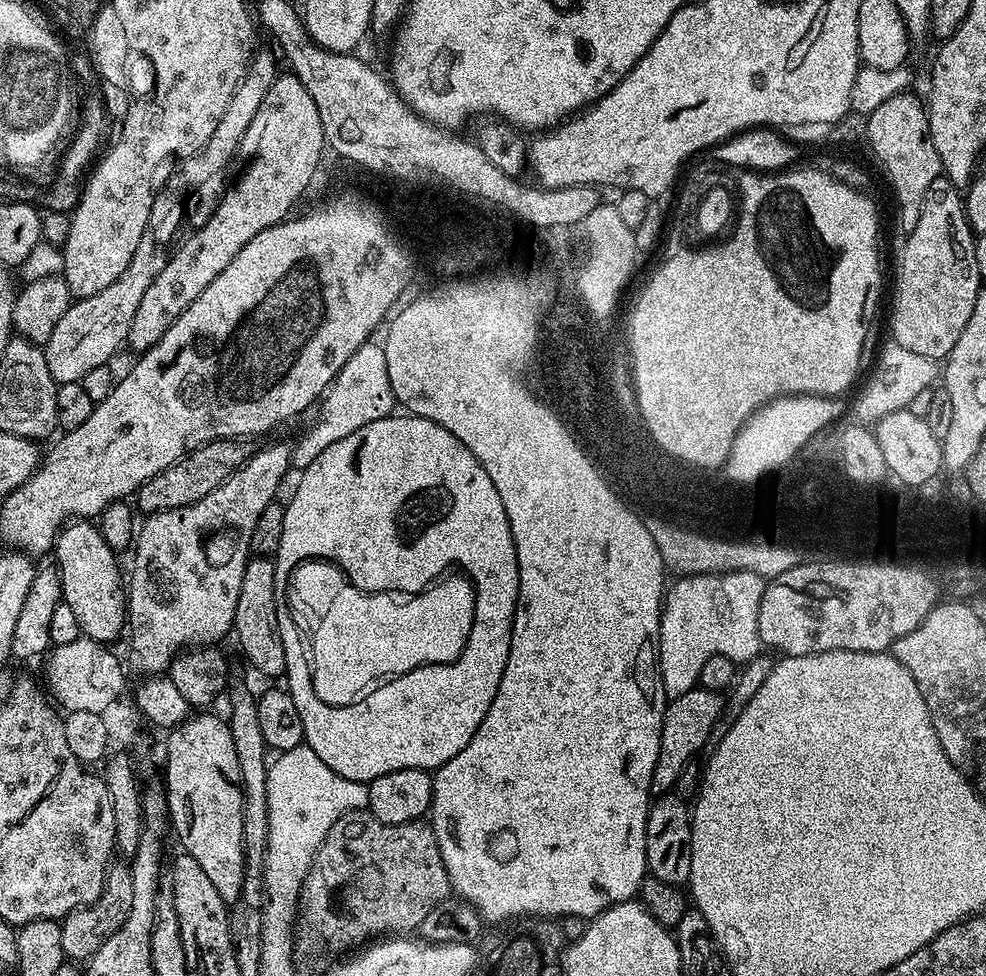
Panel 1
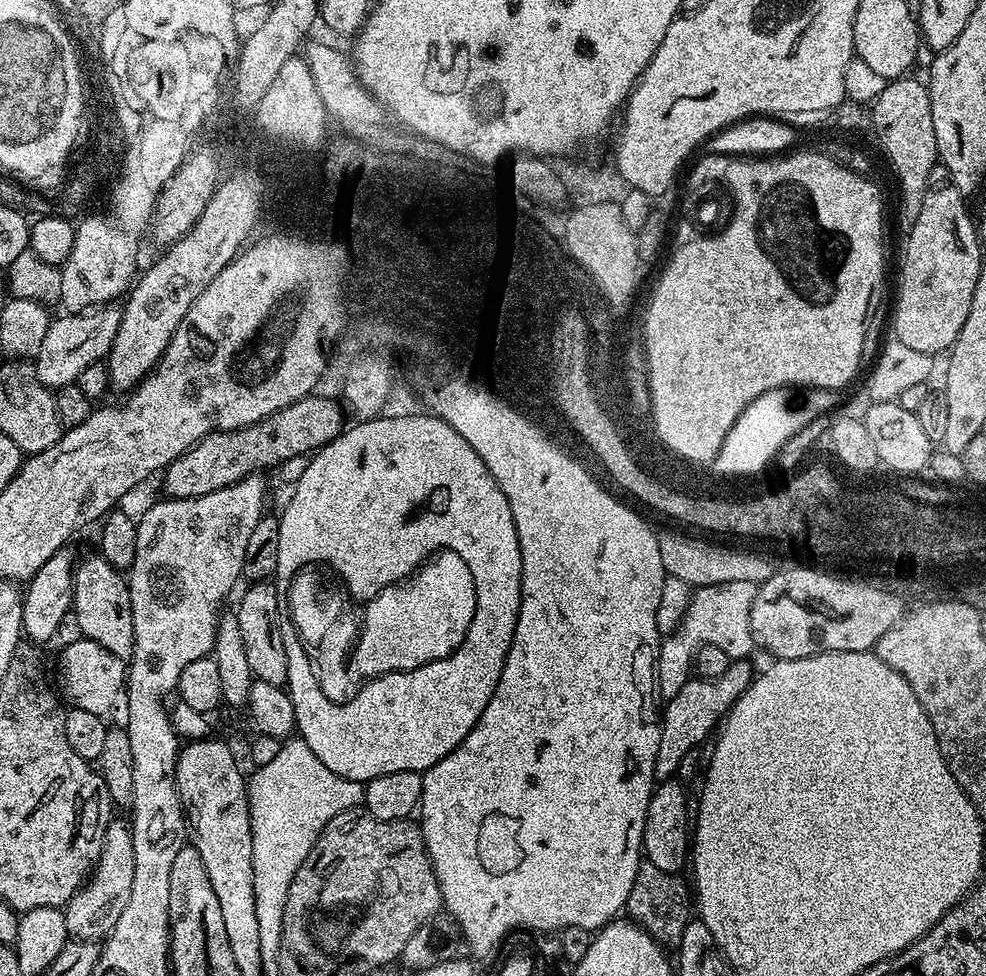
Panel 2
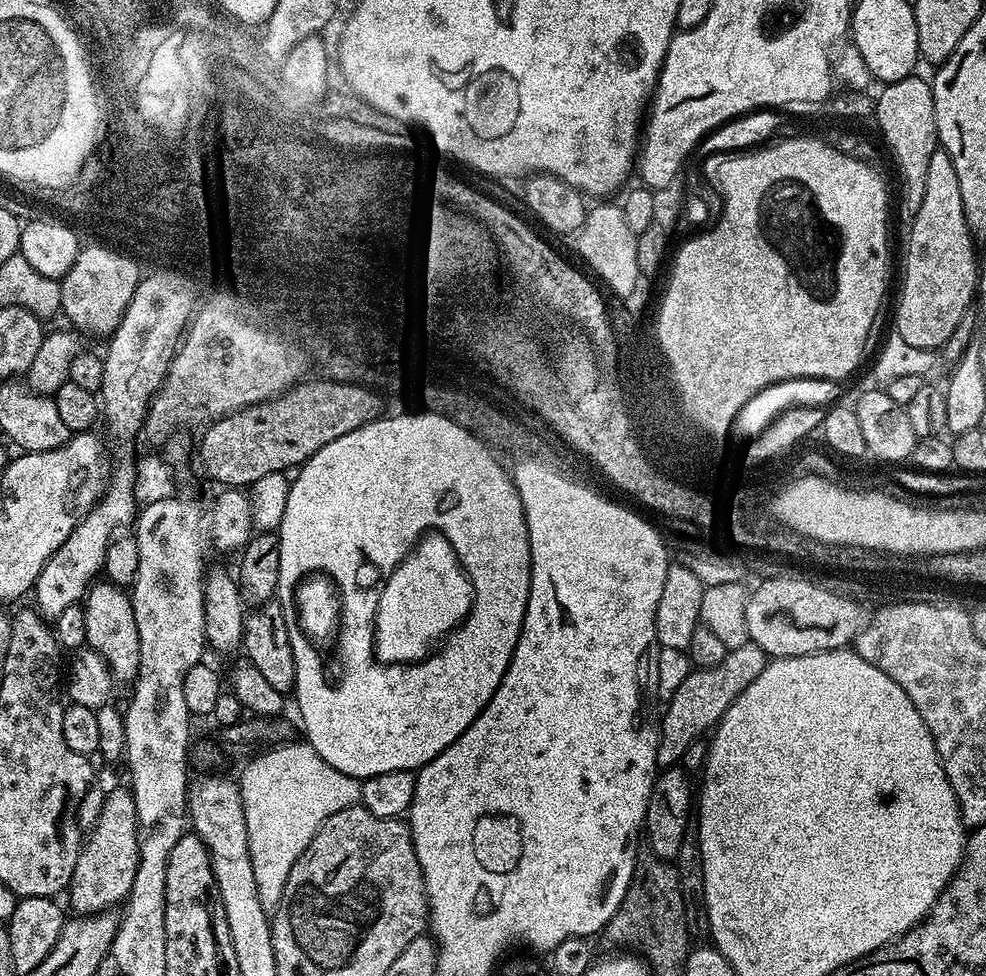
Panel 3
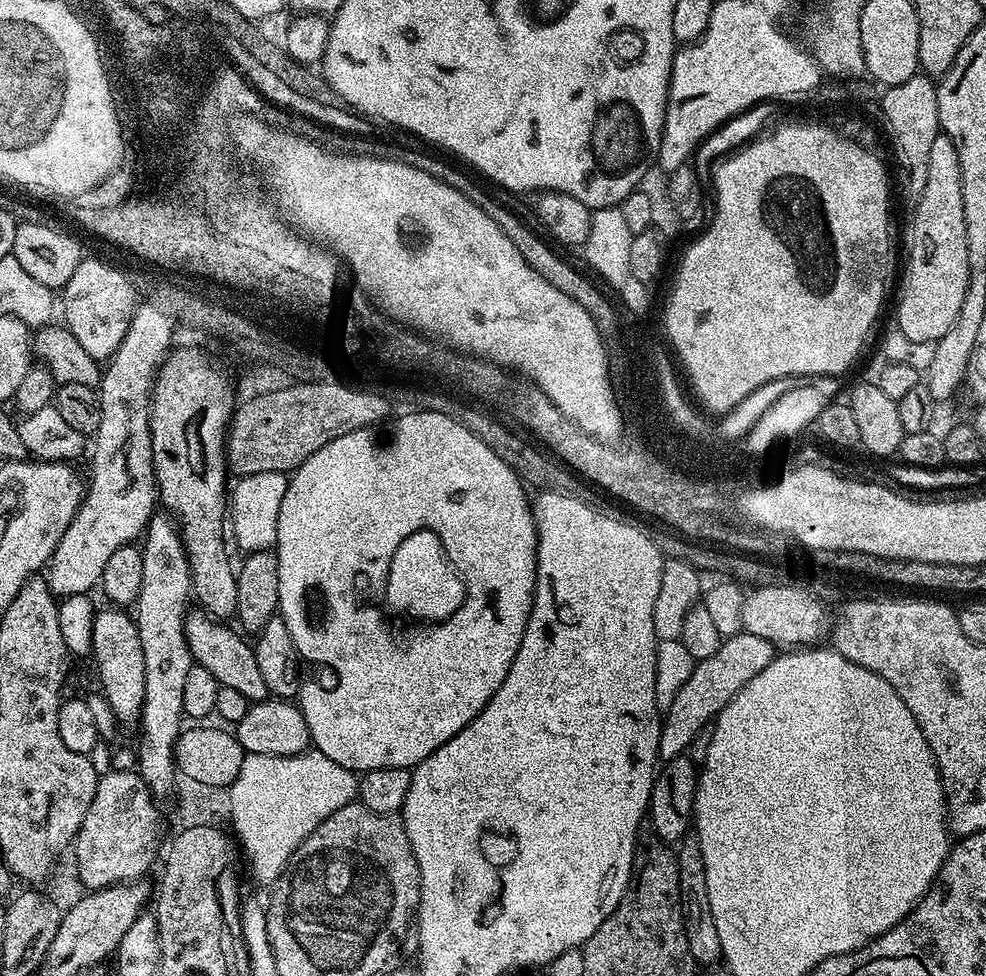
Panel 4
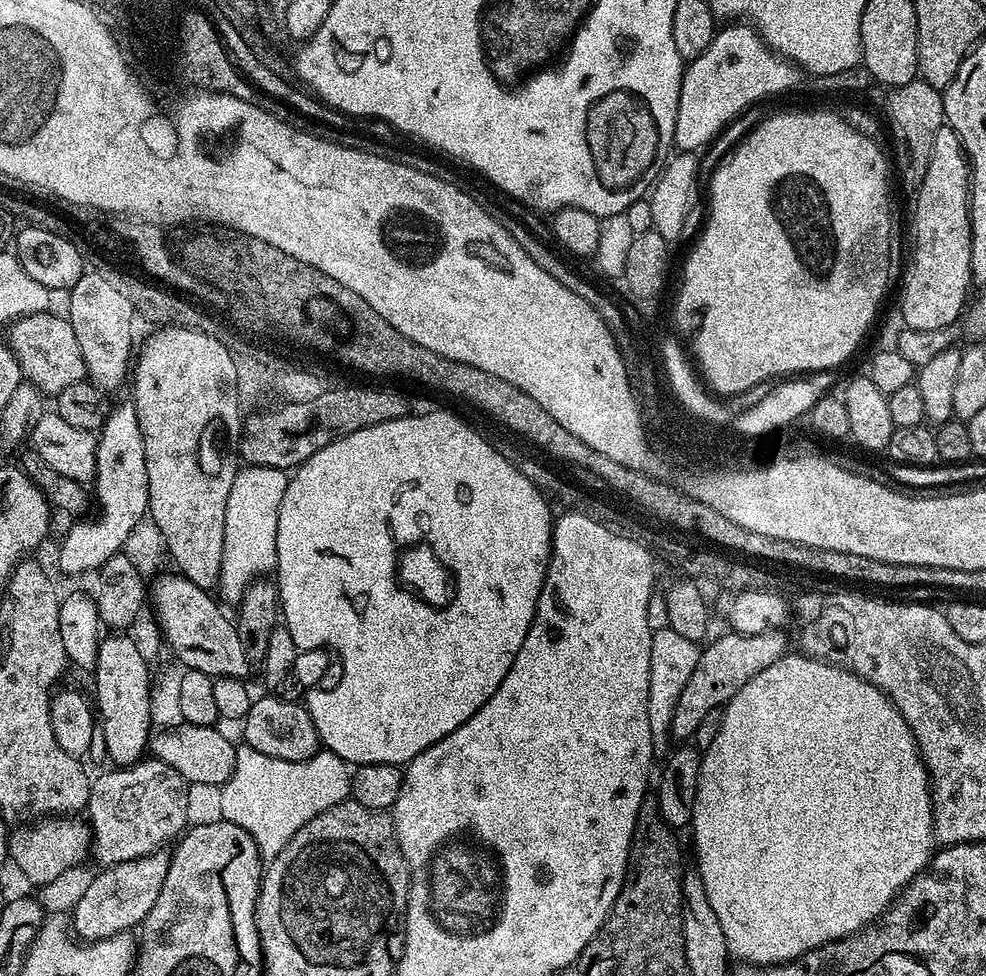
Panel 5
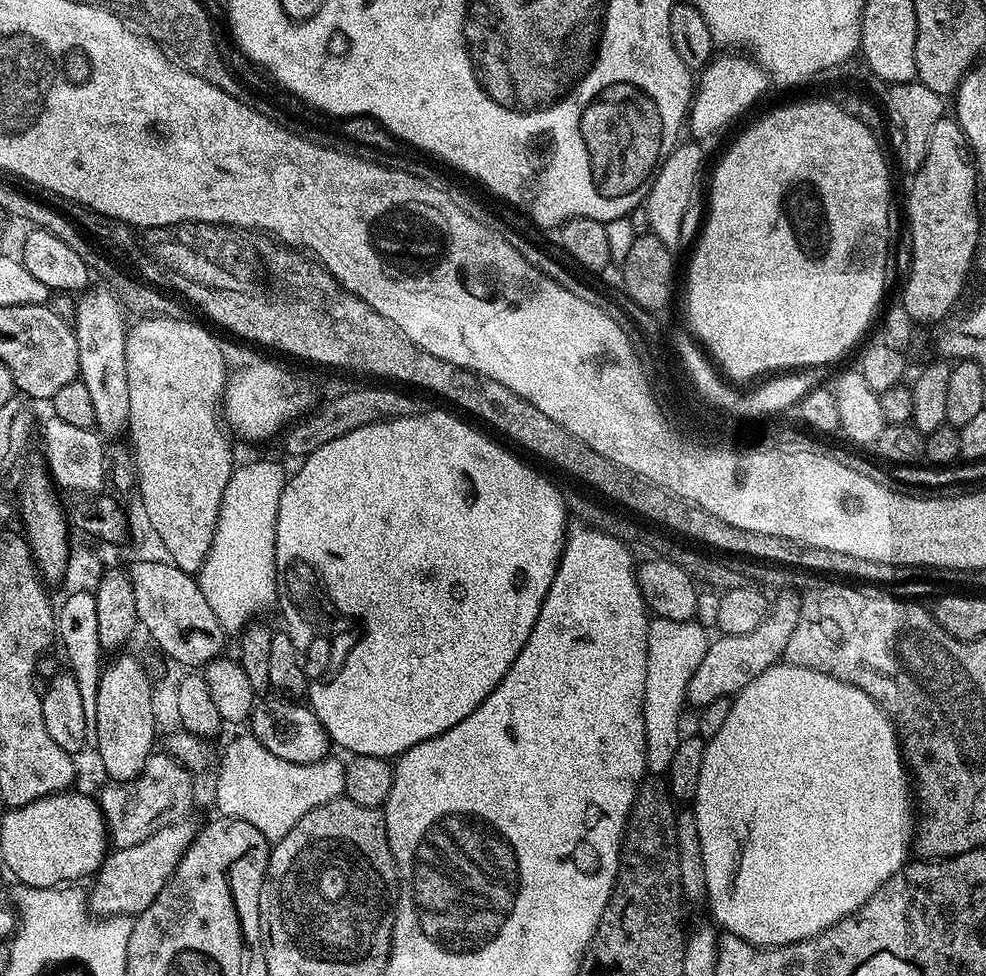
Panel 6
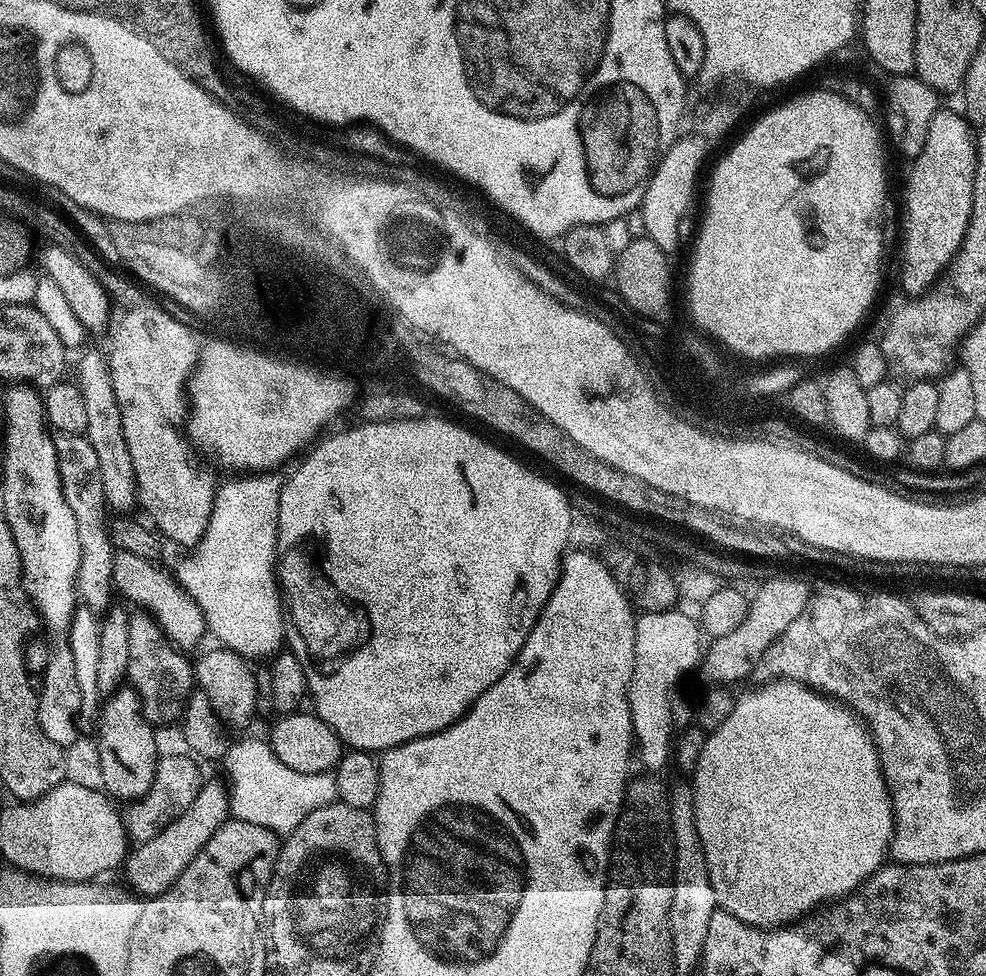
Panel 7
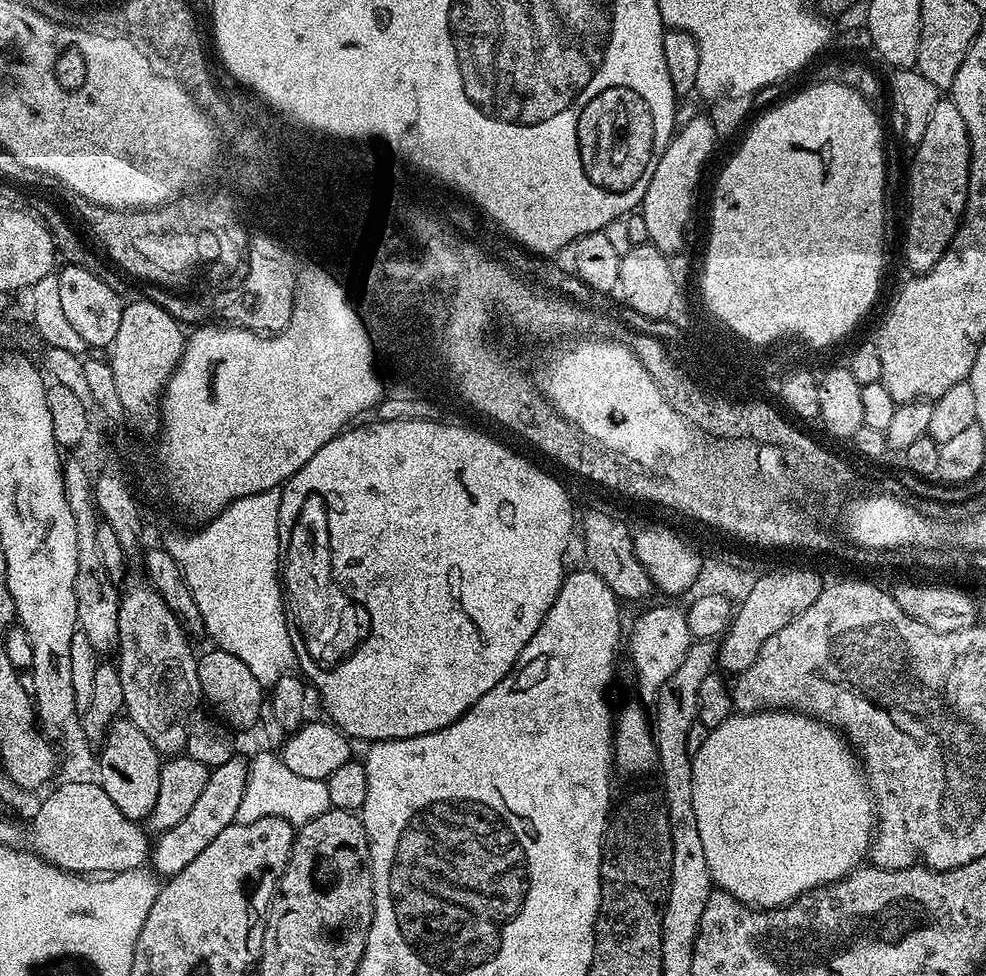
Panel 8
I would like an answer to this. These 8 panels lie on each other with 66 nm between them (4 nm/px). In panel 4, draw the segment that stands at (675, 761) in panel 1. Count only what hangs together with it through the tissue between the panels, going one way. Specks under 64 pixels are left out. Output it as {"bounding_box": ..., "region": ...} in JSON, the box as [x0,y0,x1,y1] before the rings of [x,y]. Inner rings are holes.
{"bounding_box":[660,634,778,761],"region":[[[737,634],[727,637],[721,643],[720,649],[710,658],[695,661],[695,668],[686,682],[682,682],[682,688],[678,694],[674,694],[674,702],[663,713],[660,726],[660,755],[661,761],[672,760],[676,756],[685,755],[689,750],[688,743],[699,734],[700,731],[707,729],[716,719],[716,715],[724,709],[754,678],[754,674],[762,674],[766,666],[775,660],[778,655],[778,649],[775,644],[766,642],[766,638],[749,636],[747,634]]]}

